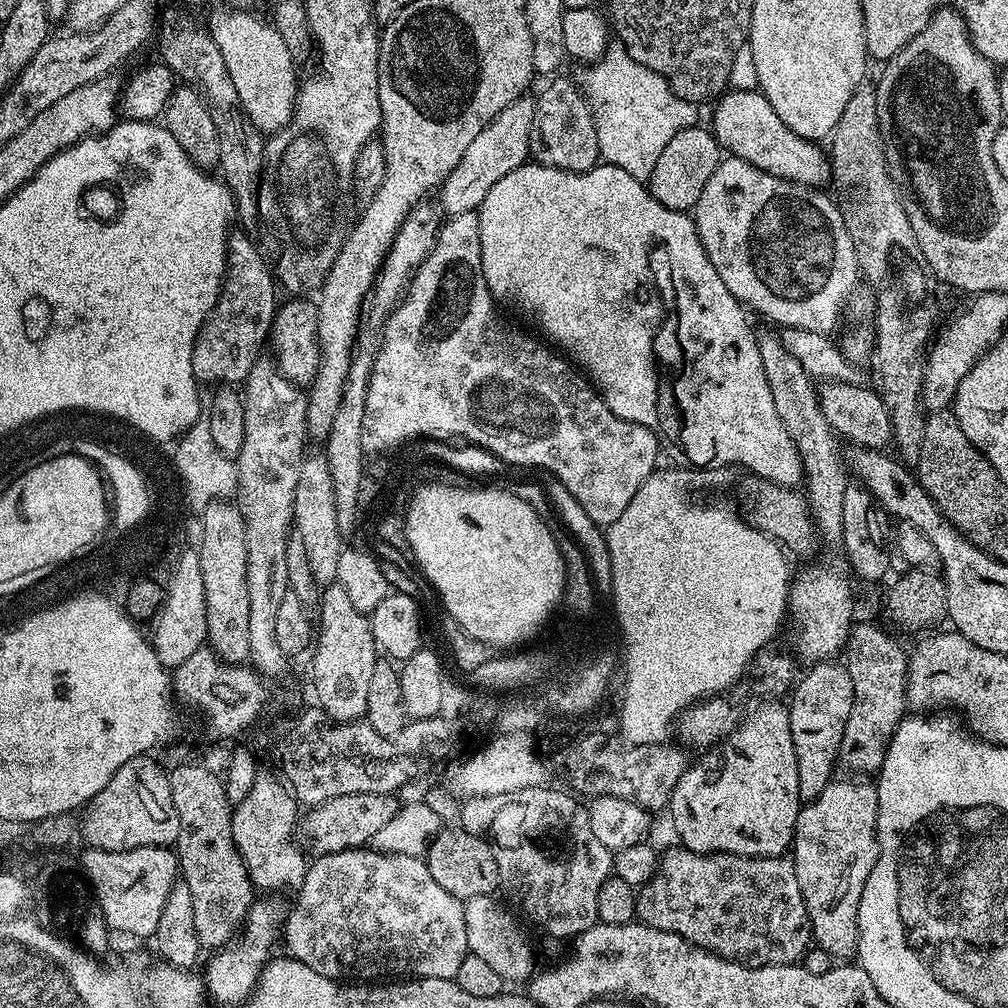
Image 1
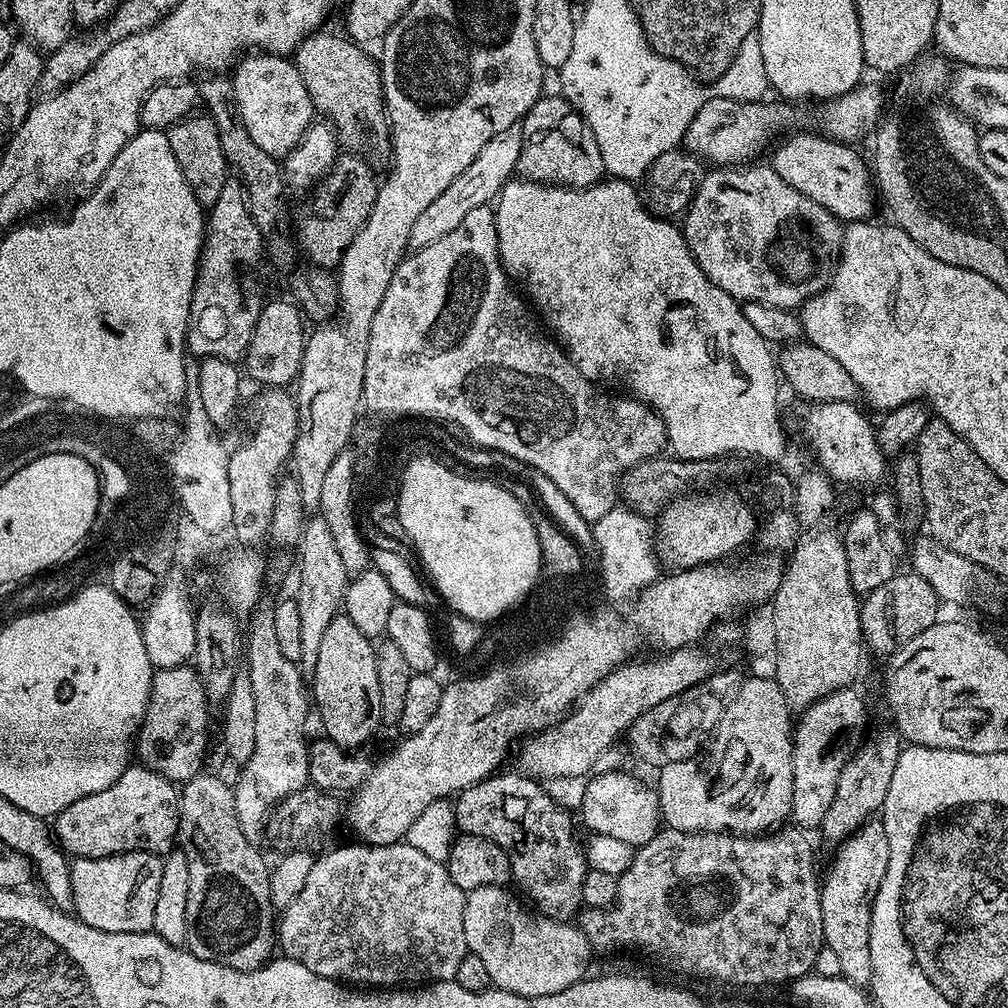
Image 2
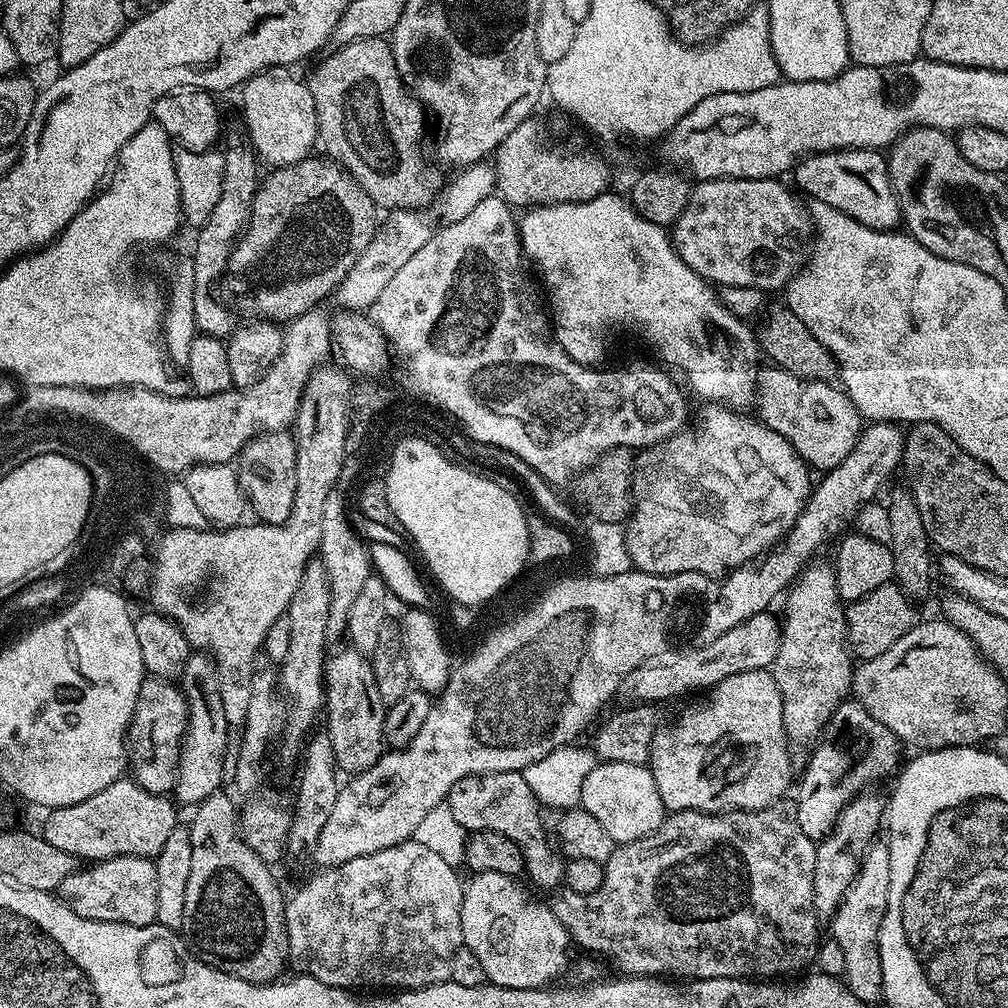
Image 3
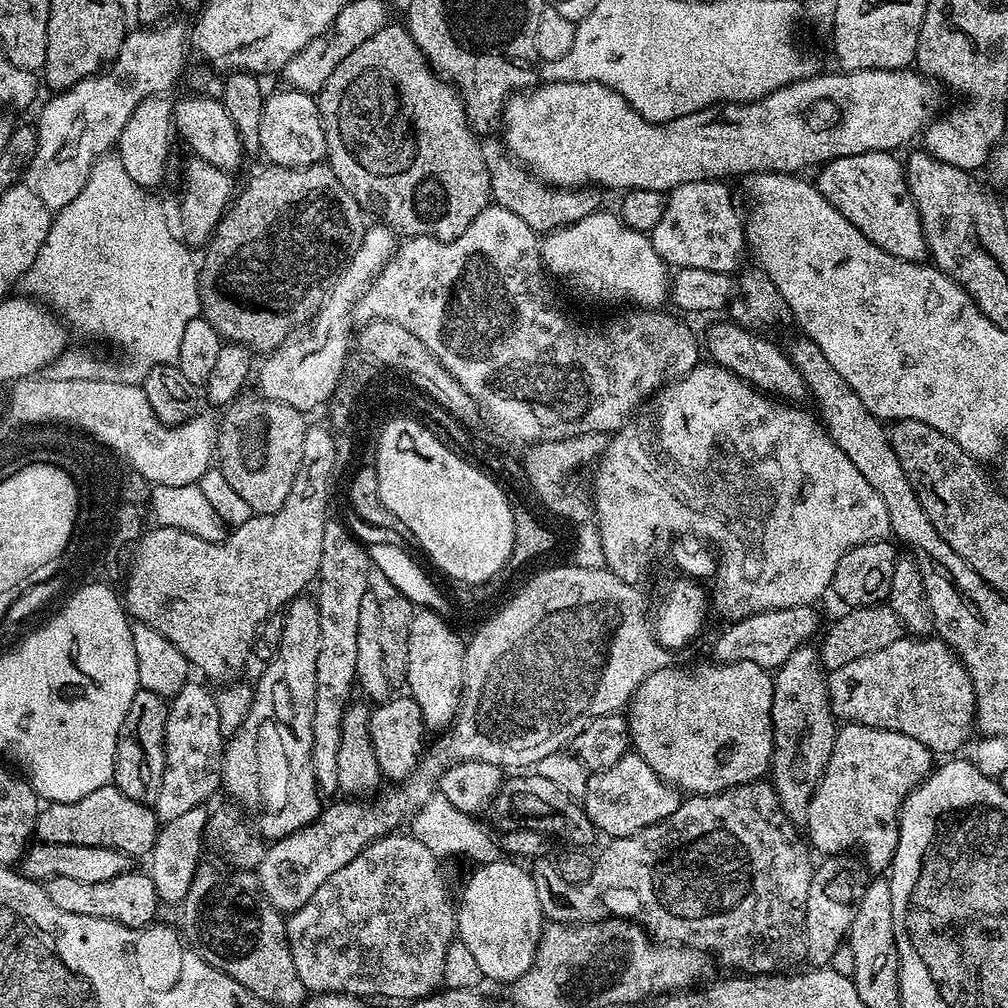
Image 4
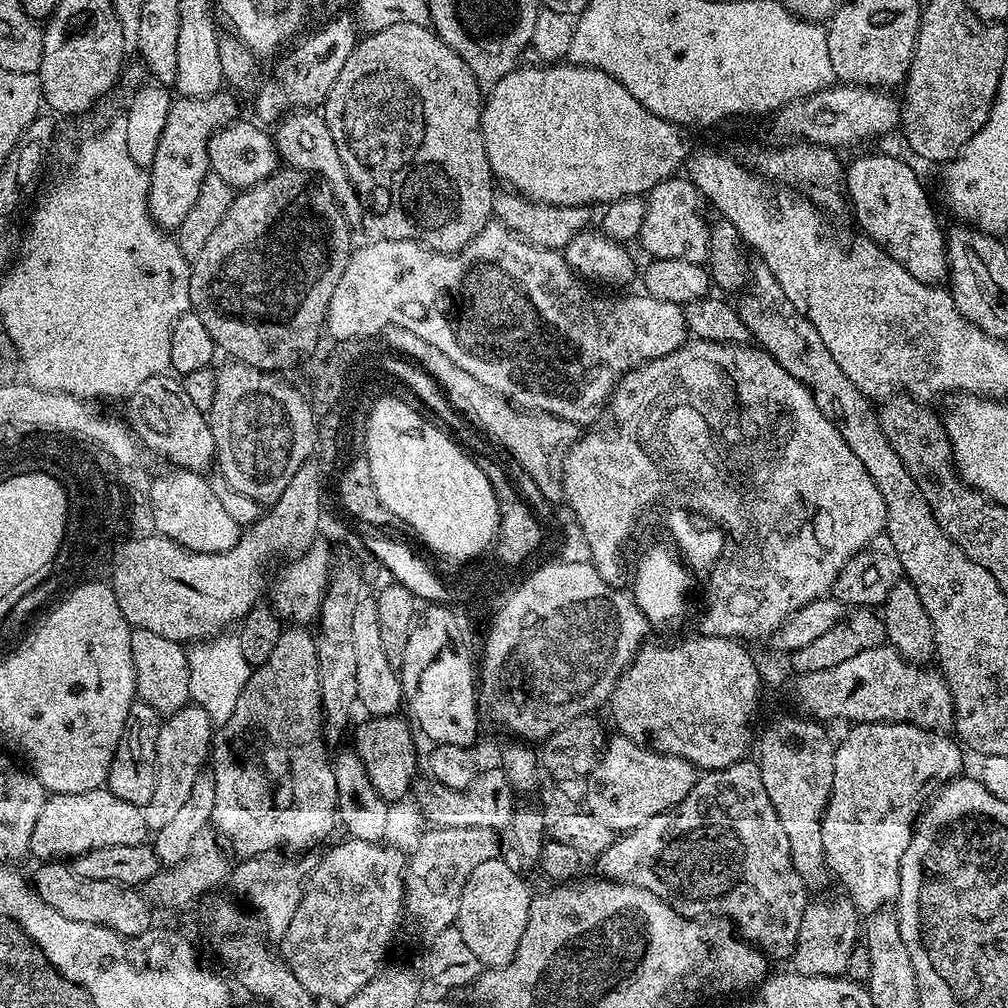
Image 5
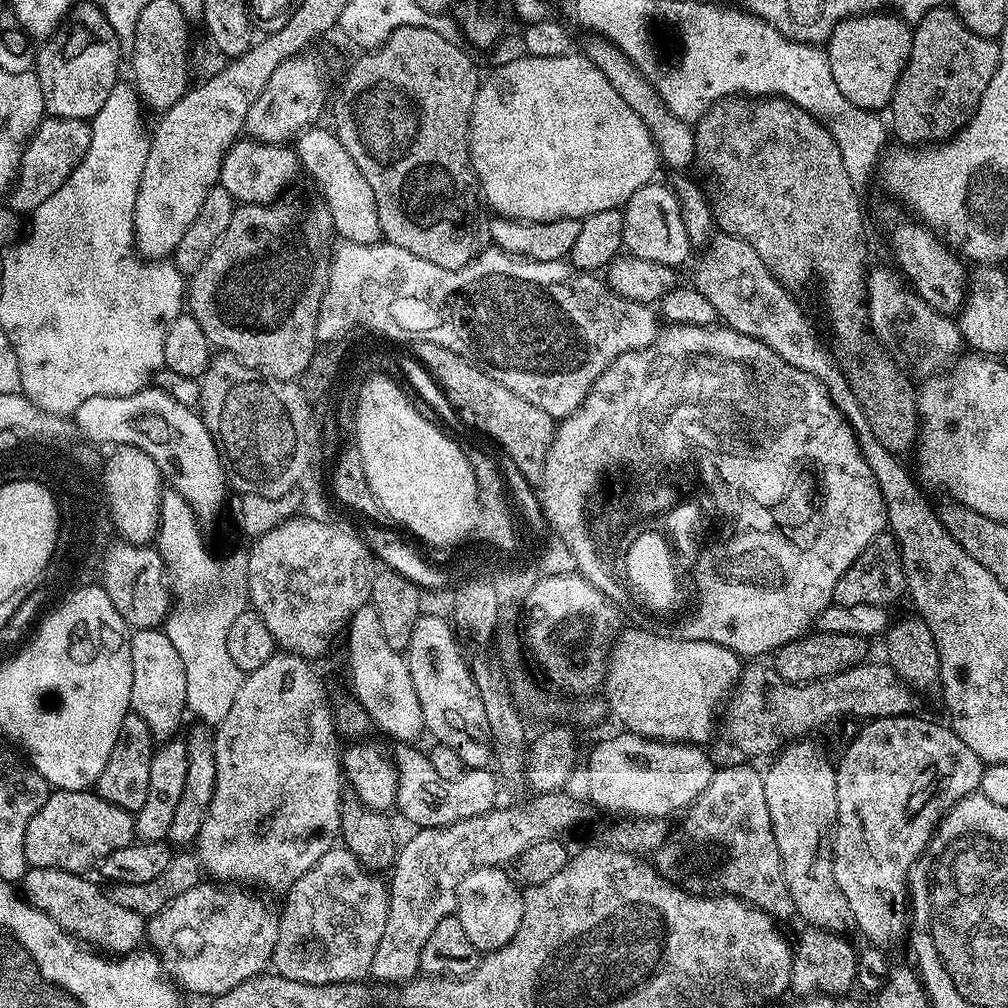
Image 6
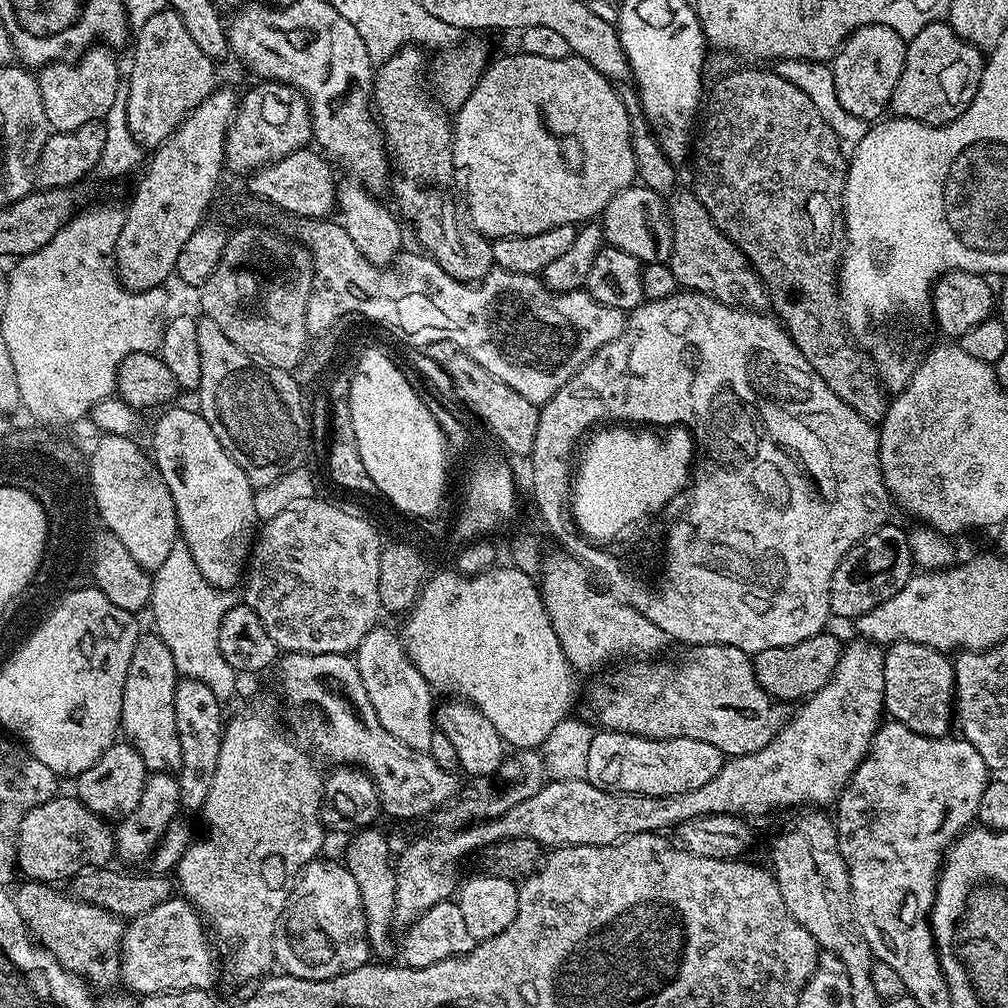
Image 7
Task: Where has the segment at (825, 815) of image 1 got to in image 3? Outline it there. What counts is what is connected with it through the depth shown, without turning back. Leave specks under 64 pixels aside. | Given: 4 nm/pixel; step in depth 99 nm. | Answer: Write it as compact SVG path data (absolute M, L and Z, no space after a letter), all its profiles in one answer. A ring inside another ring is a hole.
M869 843L858 867L852 884L846 890L844 901L838 906L835 916L831 917L831 939L842 946L842 954L846 954L846 970L842 977L848 989L855 994L865 1006L883 997L882 962L878 934L880 923L886 914L886 902L890 898L890 850L887 843Z

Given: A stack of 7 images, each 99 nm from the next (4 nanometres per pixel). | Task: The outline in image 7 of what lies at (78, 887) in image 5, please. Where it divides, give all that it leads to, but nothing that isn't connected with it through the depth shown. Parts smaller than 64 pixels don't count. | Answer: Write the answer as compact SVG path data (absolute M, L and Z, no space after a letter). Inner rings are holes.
M25 879L24 884L17 883L11 893L14 906L18 906L18 914L24 920L24 925L33 940L45 948L49 954L68 972L83 978L93 989L108 990L112 983L120 980L120 938L124 935L125 925L121 917L110 914L98 906L94 906L75 895L63 896L59 887L43 880Z

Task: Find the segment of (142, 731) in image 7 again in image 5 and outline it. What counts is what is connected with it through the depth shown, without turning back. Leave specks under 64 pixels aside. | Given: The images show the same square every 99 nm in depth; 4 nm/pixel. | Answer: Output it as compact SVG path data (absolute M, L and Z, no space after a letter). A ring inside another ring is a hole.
M135 629L130 638L130 650L134 658L136 695L145 700L161 717L167 718L183 708L190 700L190 666L188 653L183 643L162 638L154 630Z

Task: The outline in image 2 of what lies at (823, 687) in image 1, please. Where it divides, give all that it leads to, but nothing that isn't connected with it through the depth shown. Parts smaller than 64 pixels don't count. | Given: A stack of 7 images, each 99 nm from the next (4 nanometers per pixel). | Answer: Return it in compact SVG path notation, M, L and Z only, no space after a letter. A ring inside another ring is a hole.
M849 686L840 688L836 692L831 692L828 696L824 696L818 702L814 702L809 708L803 709L801 718L794 728L794 739L792 742L792 757L794 758L794 798L792 799L792 815L791 823L801 830L819 829L826 818L826 810L830 810L830 806L834 802L834 794L836 793L836 783L840 777L840 768L838 760L836 764L836 736L856 736L860 731L863 733L864 718L868 712L868 708L864 705L862 697L856 693L855 687Z

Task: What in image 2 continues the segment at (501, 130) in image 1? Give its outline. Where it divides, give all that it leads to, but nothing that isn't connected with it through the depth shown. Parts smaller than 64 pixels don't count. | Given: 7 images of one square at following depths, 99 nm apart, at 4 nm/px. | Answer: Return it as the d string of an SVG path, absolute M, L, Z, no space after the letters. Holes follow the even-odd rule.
M519 127L494 134L494 138L482 146L478 158L474 158L474 162L470 162L470 166L466 166L466 170L462 170L462 174L458 174L458 178L454 178L454 182L450 182L450 186L446 186L446 190L442 190L434 202L430 202L430 206L426 206L418 218L414 218L407 247L415 250L430 246L430 242L438 242L438 238L450 234L450 230L454 230L454 226L458 226L458 222L470 214L470 210L491 205L499 197L501 188L513 179L521 148L522 134Z

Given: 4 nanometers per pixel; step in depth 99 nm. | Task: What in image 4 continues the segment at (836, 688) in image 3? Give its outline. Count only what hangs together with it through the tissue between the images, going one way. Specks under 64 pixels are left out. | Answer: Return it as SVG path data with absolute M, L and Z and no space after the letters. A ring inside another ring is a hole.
M812 646L794 650L794 654L790 654L790 658L786 658L784 665L775 669L774 672L772 682L772 766L770 769L770 783L778 794L782 810L794 822L807 821L808 807L830 762L830 754L834 750L837 731L838 720L833 716L832 707L828 704L826 669L820 662L819 651Z

